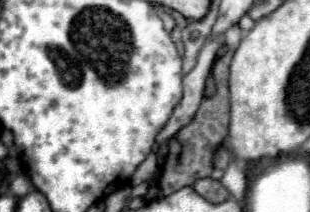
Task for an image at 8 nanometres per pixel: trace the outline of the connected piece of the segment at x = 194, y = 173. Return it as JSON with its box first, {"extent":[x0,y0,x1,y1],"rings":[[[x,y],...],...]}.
{"extent":[159,25,241,195],"rings":[[[233,25],[229,31],[225,31],[225,53],[215,61],[213,65],[213,77],[215,77],[215,95],[209,99],[203,99],[199,105],[199,111],[195,119],[183,127],[171,141],[169,141],[169,155],[165,161],[163,175],[159,179],[159,187],[163,195],[171,195],[187,185],[193,185],[201,177],[209,177],[213,171],[213,153],[227,137],[227,125],[229,125],[229,89],[227,89],[227,77],[229,77],[229,63],[231,57],[241,41],[241,29],[239,25]]]}

